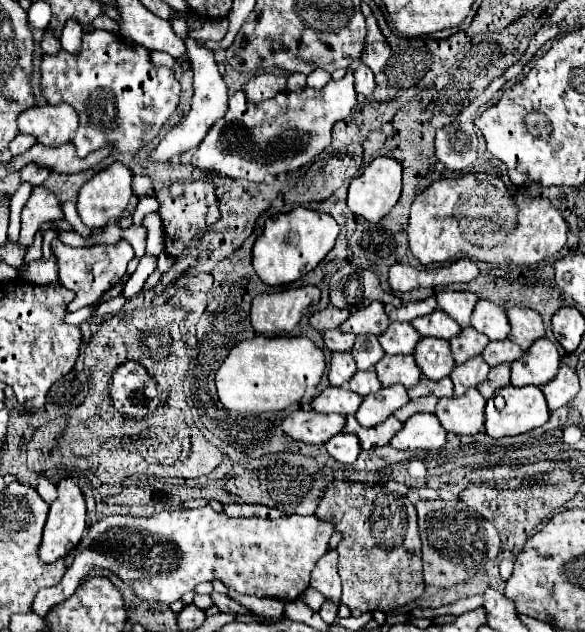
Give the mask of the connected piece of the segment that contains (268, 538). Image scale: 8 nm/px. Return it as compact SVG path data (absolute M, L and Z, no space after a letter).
M210 505L202 509L174 509L162 511L152 519L128 517L128 515L110 515L100 523L88 527L82 537L80 551L76 553L72 565L68 567L62 581L54 587L38 591L32 603L32 611L36 615L46 615L54 603L66 601L82 579L96 567L108 569L116 573L128 587L134 589L136 595L148 601L164 601L174 603L186 591L192 591L202 581L222 581L226 587L234 589L240 595L256 595L256 597L274 597L282 601L294 601L302 591L308 589L310 571L316 561L328 551L328 539L334 533L334 525L320 521L314 515L284 515L280 519L244 519L244 517L228 517L224 513L216 513Z

